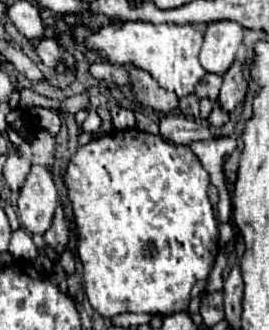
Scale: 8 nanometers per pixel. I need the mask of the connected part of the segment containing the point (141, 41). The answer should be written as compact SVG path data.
M125 22L103 26L97 34L87 38L87 46L95 48L111 64L133 64L147 70L165 90L175 90L179 98L195 94L195 86L207 76L199 62L203 34L193 24L151 24L151 22Z

